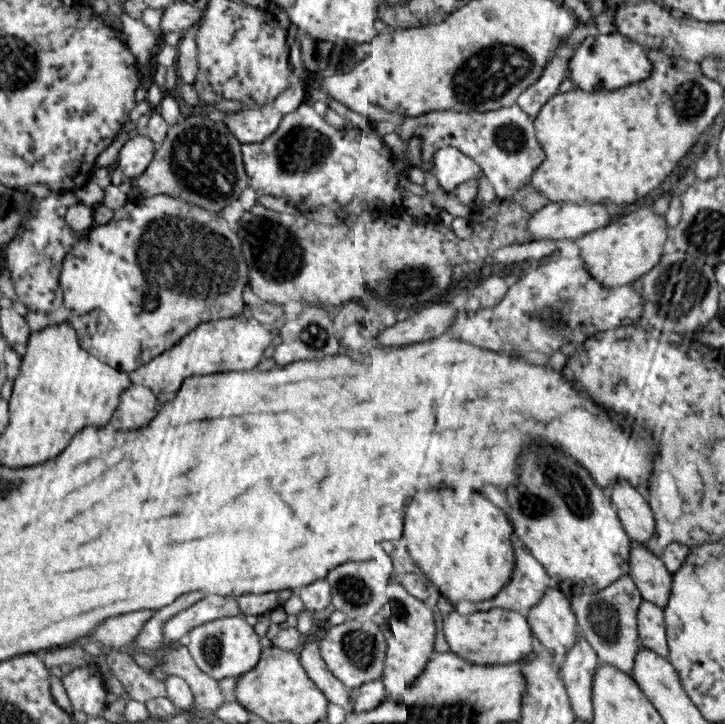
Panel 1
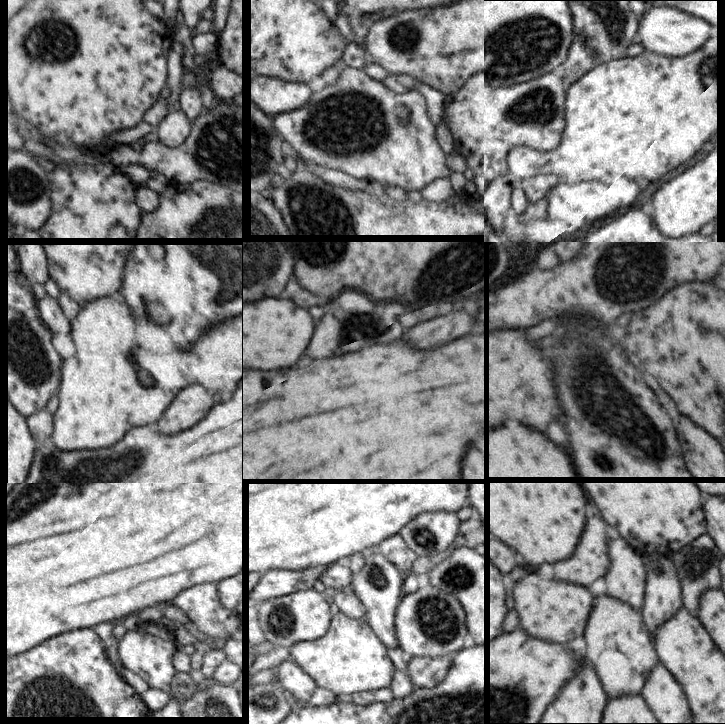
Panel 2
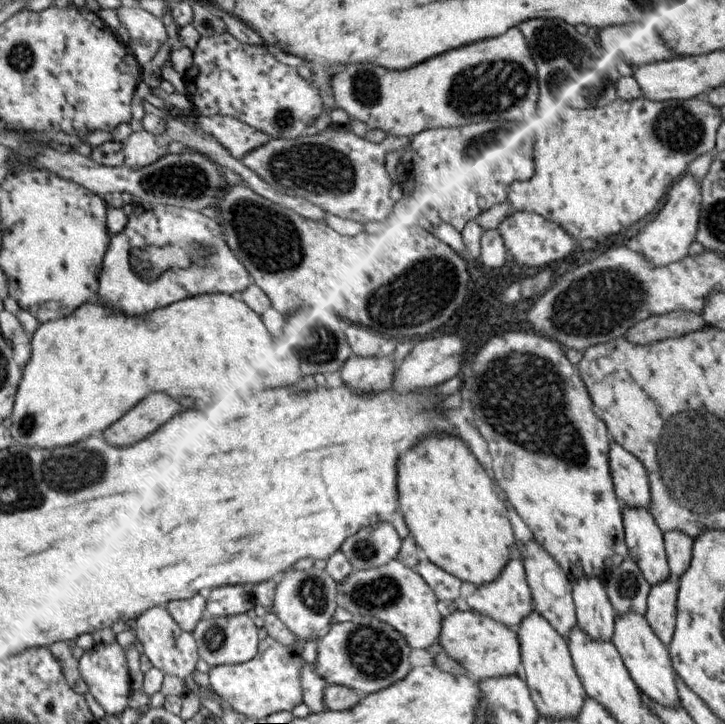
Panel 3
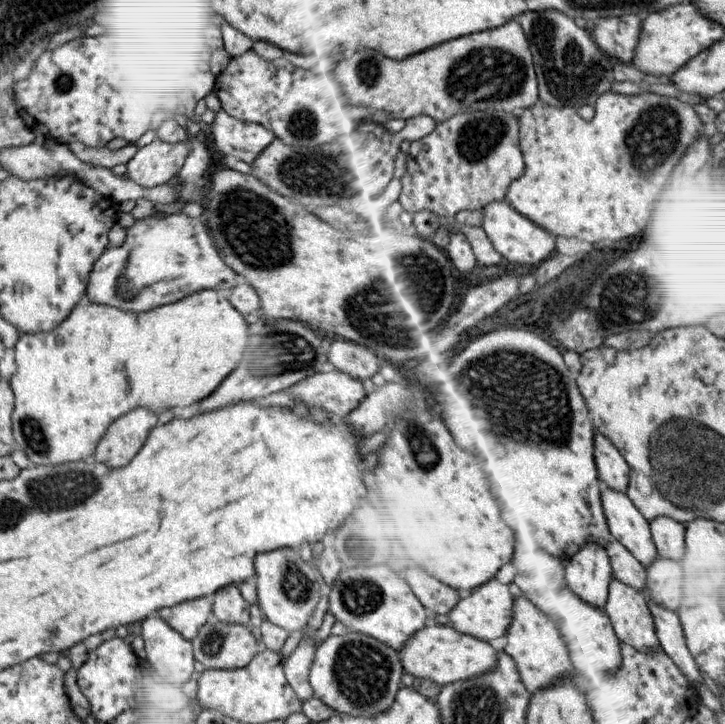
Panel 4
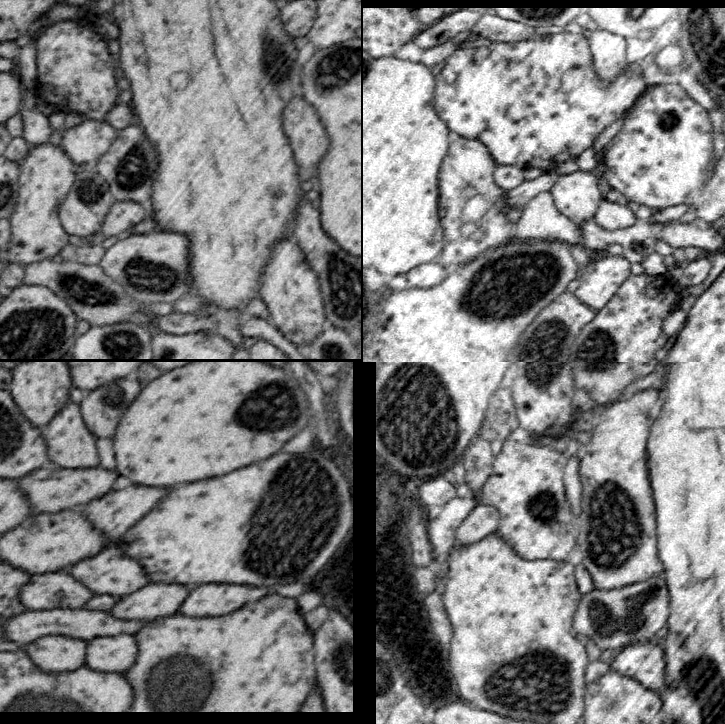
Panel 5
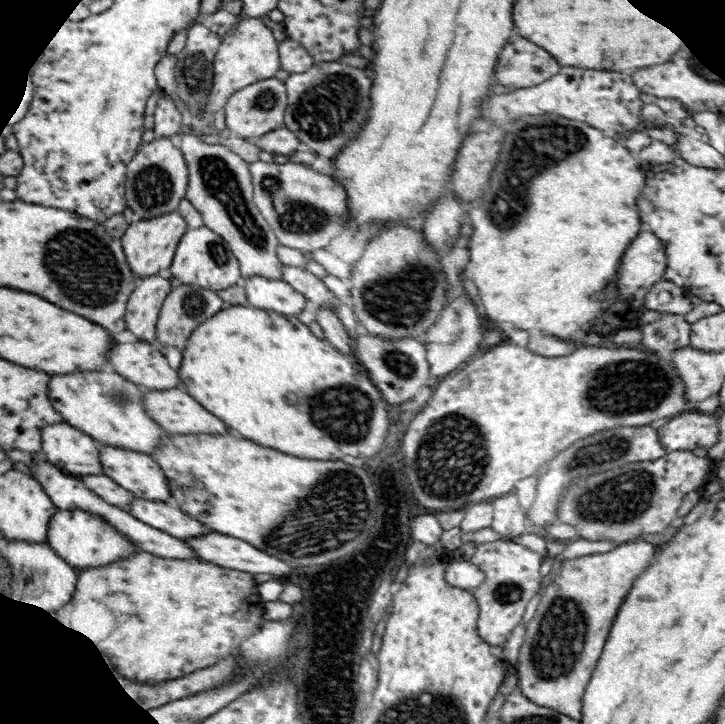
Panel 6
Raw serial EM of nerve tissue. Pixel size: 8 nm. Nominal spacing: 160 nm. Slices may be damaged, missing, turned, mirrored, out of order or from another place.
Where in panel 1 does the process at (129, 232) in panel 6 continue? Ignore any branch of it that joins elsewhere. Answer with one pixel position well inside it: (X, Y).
(500, 637)

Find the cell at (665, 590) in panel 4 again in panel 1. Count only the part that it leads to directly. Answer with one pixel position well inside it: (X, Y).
(651, 627)

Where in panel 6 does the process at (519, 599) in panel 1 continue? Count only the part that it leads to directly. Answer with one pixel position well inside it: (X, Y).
(141, 311)

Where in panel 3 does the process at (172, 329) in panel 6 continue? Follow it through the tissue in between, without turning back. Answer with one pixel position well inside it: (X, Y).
(449, 587)

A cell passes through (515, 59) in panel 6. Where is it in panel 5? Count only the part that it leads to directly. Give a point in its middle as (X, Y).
(295, 19)

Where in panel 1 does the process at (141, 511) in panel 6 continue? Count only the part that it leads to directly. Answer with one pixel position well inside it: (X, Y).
(647, 572)

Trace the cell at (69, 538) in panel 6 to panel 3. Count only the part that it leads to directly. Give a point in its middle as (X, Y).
(678, 546)

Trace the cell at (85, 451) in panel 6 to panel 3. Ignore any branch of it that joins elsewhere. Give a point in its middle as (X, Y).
(648, 663)

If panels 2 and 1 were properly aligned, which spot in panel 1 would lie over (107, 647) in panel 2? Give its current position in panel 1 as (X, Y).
(53, 679)

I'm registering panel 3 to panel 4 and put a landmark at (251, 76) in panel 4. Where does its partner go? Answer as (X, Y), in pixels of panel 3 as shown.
(232, 74)

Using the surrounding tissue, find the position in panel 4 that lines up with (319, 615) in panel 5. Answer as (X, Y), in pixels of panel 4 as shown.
(605, 336)

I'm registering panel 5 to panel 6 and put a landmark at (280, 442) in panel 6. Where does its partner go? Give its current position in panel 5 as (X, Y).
(239, 463)

